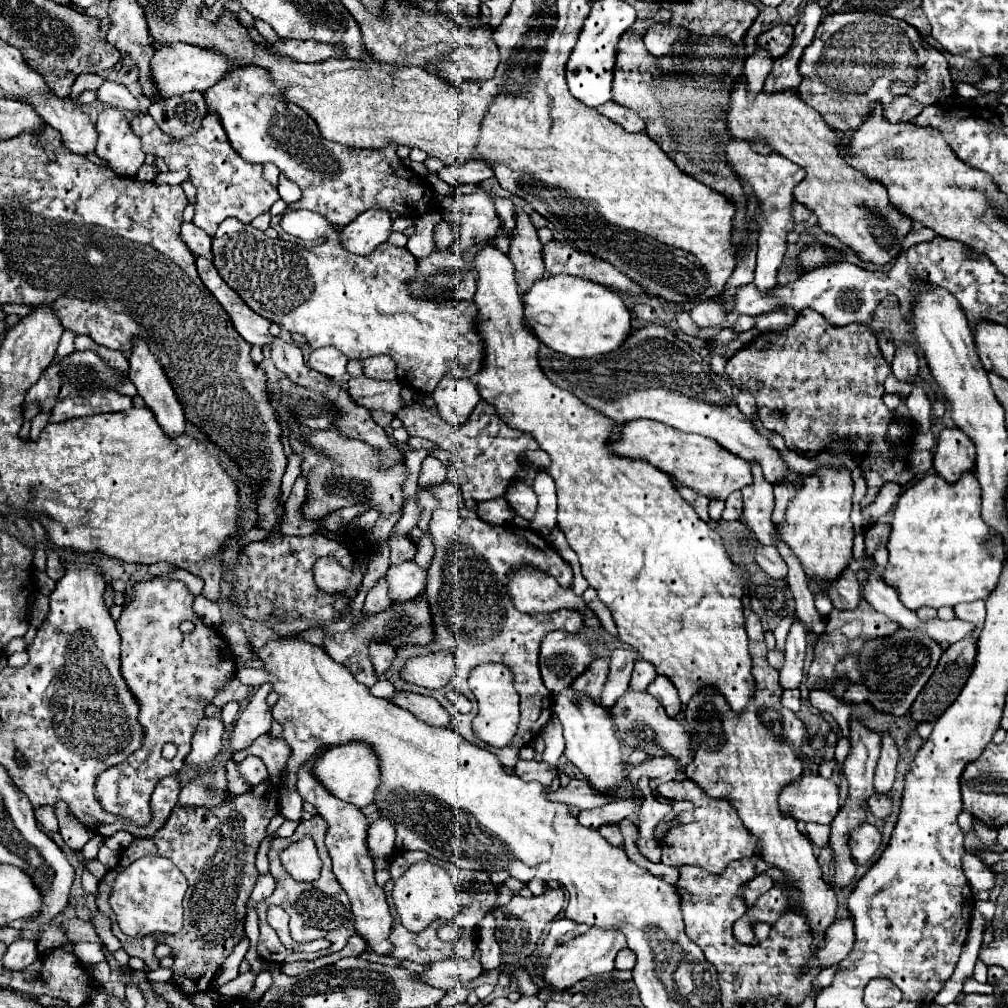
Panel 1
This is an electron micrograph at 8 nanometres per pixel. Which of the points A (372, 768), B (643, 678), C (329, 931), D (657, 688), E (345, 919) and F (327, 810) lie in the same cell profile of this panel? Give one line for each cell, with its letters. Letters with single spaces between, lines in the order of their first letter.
A
B
C E
D
F

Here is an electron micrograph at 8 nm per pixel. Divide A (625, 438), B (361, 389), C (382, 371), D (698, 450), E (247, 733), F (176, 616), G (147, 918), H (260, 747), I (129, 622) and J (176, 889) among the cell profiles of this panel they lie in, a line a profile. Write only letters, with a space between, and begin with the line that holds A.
A D
B
C
E
F I
G J
H

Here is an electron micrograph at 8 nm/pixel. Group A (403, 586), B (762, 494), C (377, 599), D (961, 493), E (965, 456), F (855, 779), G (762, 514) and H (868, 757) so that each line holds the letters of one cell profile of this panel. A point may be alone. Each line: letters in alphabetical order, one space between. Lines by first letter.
A
B G
C
D
E
F H

